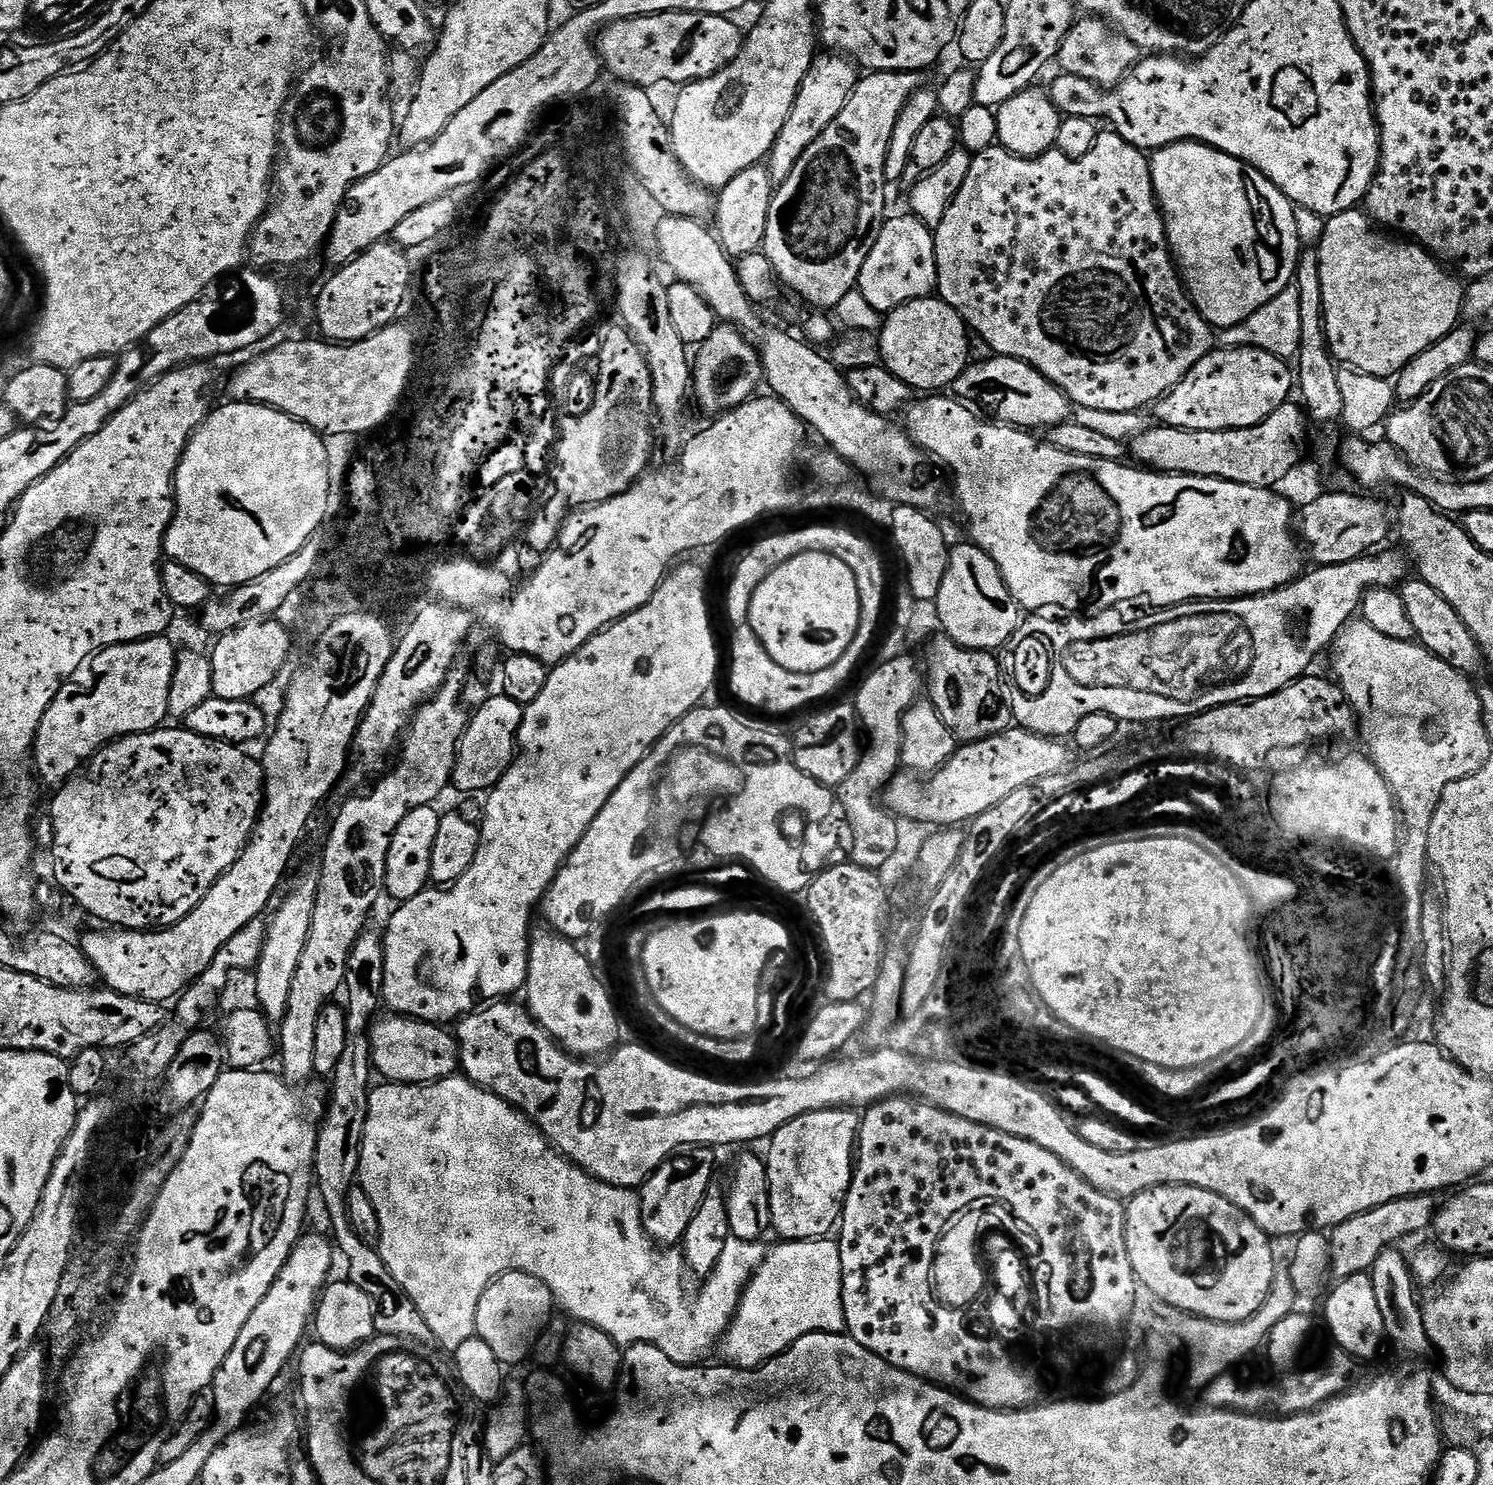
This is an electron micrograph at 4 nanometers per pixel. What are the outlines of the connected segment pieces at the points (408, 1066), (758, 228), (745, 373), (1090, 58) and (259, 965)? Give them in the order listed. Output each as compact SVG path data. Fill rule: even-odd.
M388 1014L388 1017L377 1019L370 1029L372 1043L372 1062L377 1073L384 1075L383 1079L397 1084L433 1084L435 1080L444 1080L447 1076L457 1075L460 1068L460 1046L455 1035L448 1032L447 1027L436 1022L413 1020L411 1016Z
M764 166L742 170L742 174L738 174L727 186L719 189L714 232L729 257L739 258L763 249L773 191L772 179L768 177L768 169Z
M731 326L716 327L710 338L695 349L691 391L704 412L723 414L745 404L757 395L756 387L763 380L764 368L760 365L759 351L750 343L749 337Z
M1103 18L1084 19L1088 20L1077 19L1066 34L1066 38L1060 43L1059 71L1066 76L1086 78L1101 86L1120 83L1136 67L1141 59L1142 49L1121 36L1107 20Z
M315 871L300 872L292 880L288 893L280 905L275 905L276 913L267 921L266 940L262 946L262 954L256 963L256 1000L269 1024L279 1026L284 1021L286 1002L290 1002L290 986L294 982L294 970L298 970L298 962L302 958L302 950L306 950L306 938L310 938L310 926L314 922L314 902L318 894L320 877Z

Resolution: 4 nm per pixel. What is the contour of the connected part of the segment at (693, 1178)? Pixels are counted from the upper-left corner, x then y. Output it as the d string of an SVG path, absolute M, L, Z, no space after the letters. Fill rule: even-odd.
M693 1146L677 1151L658 1166L658 1170L639 1189L642 1222L648 1235L661 1246L676 1246L686 1234L686 1226L698 1214L706 1190L714 1183L716 1156L711 1147Z

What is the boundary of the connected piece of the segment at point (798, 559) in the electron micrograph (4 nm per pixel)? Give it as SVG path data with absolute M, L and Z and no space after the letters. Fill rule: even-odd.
M802 552L789 561L782 562L763 582L751 589L752 601L749 606L747 624L758 634L766 654L791 672L810 674L826 670L846 654L850 642L854 642L860 625L860 603L858 582L854 582L854 570L834 558L829 552Z

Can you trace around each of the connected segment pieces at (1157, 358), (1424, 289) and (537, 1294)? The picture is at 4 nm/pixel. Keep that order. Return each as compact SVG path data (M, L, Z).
M1115 130L1101 131L1097 135L1094 146L1090 150L1090 154L1082 154L1080 160L1070 158L1066 154L1058 151L1043 152L1040 156L1035 156L1033 160L1028 160L1024 156L1016 156L1013 152L1008 152L1005 148L993 146L975 153L970 166L970 174L966 174L966 178L962 182L962 190L958 190L958 194L952 200L952 205L946 210L946 214L942 218L940 225L934 229L936 238L936 292L939 299L949 304L956 311L964 323L975 335L986 338L986 342L992 348L993 353L998 356L1009 356L1015 360L1026 362L1031 368L1037 368L1043 376L1054 386L1058 386L1063 390L1064 395L1076 408L1089 408L1090 410L1118 410L1119 412L1139 412L1155 405L1157 400L1164 397L1174 386L1178 386L1178 382L1182 382L1182 378L1186 378L1186 374L1190 374L1193 366L1199 362L1204 355L1213 351L1214 348L1214 329L1211 324L1205 322L1202 314L1192 304L1192 300L1185 292L1183 283L1178 275L1178 269L1172 259L1172 254L1168 250L1168 234L1164 231L1164 213L1160 210L1160 205L1156 203L1156 191L1152 185L1152 165L1149 157L1145 155L1141 149L1133 146L1130 142L1126 142L1121 138Z
M1360 210L1327 217L1318 245L1324 329L1328 348L1341 365L1351 366L1366 375L1392 378L1415 356L1422 354L1422 350L1457 327L1464 307L1464 288L1441 261L1419 244L1400 238L1391 240L1383 236L1388 234L1376 231L1380 231L1377 225Z
M525 1272L502 1274L482 1294L476 1315L476 1336L500 1359L501 1365L516 1364L529 1359L536 1339L554 1316L552 1291L538 1278Z

